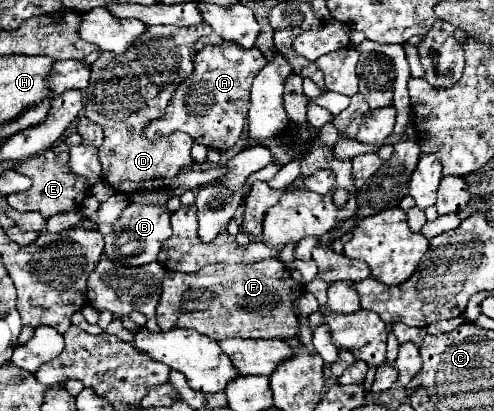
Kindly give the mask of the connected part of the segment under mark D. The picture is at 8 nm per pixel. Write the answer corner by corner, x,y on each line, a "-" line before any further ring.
207,23
189,25
189,27
147,27
147,33
143,33
143,37
139,37
139,41
135,41
135,45
127,49
127,53
117,55
117,53
101,51
97,61
91,65
89,87
85,89
85,117
101,125
105,131
105,139
99,147
99,161
103,165
103,179
117,193
131,195
151,189
163,189
171,183
171,179
177,173
193,169
197,165
191,159
193,139
187,133
173,133
151,141
143,137
143,129
165,113
177,85
191,75
197,39
203,35
211,35
211,31
213,29

